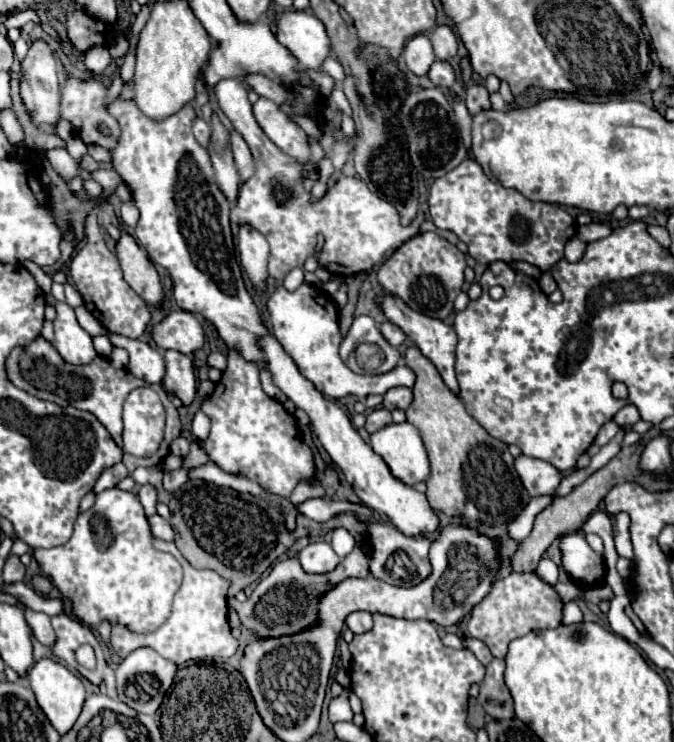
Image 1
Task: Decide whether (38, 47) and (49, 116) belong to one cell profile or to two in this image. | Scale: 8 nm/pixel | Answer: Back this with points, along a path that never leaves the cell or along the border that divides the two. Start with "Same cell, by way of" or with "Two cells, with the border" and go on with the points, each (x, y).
Same cell, by way of (34, 87)

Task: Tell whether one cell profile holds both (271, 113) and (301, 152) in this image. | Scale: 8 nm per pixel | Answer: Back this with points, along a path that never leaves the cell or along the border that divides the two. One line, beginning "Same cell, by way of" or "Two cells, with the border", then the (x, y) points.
Same cell, by way of (291, 133)

